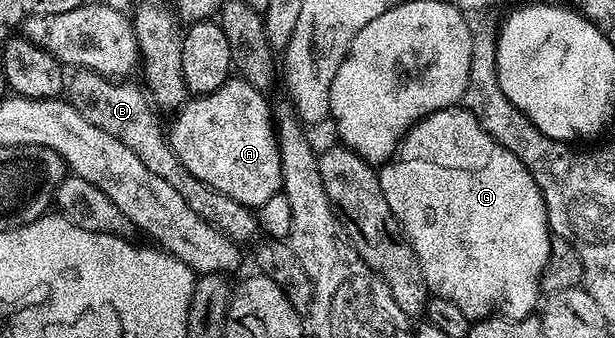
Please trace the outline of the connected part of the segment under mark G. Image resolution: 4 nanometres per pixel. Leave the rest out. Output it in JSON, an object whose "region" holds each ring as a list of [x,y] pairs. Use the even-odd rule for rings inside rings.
{"region":[[[488,139],[488,171],[476,171],[476,175],[468,175],[468,169],[454,169],[436,165],[431,161],[406,160],[401,157],[393,158],[383,164],[378,171],[382,193],[386,193],[386,205],[390,205],[390,213],[400,223],[400,230],[404,232],[405,239],[414,249],[418,257],[418,265],[422,265],[422,277],[426,277],[426,285],[433,296],[454,301],[462,313],[470,321],[479,321],[489,317],[503,317],[513,321],[525,319],[527,315],[537,310],[536,298],[542,295],[540,278],[544,276],[544,267],[552,256],[553,236],[548,230],[548,210],[540,191],[540,186],[534,181],[529,169],[516,155],[510,153],[501,143]]]}

